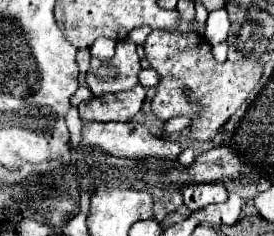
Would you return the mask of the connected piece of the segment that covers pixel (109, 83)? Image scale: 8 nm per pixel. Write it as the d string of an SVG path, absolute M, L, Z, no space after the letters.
M130 39L118 41L116 55L112 59L92 57L86 73L86 85L94 95L126 91L138 85L138 73L142 71L140 57L136 55L136 43Z

